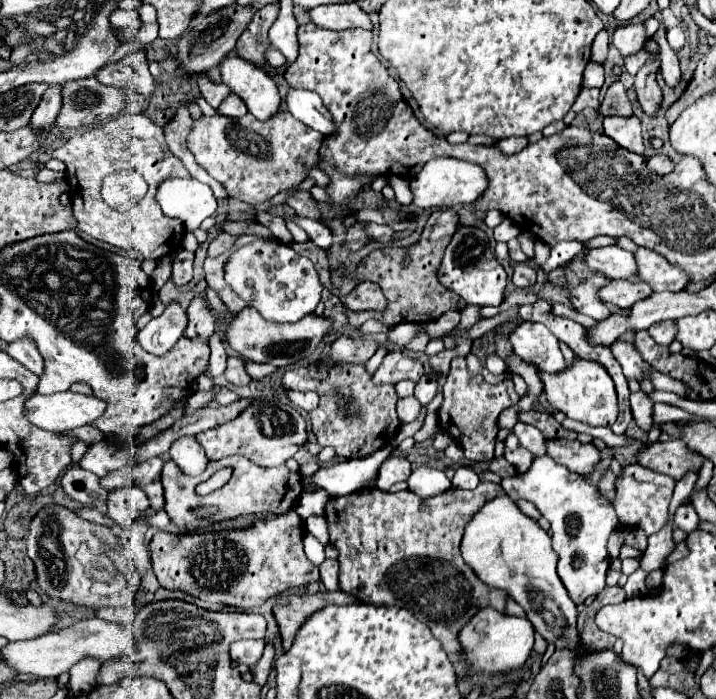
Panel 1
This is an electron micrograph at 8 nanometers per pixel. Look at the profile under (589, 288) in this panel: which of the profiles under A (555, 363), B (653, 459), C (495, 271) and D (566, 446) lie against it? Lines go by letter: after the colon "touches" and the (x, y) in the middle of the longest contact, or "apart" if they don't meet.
A: apart
B: apart
C: apart
D: apart

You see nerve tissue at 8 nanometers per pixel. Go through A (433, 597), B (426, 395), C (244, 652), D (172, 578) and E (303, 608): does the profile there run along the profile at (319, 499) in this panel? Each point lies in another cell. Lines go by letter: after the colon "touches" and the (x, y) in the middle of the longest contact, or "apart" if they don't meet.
A: touches (325, 506)
B: apart
C: apart
D: touches (298, 514)
E: apart

